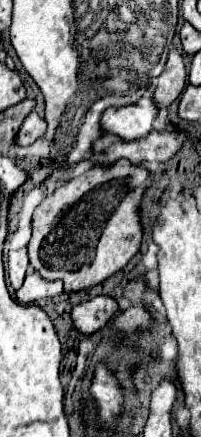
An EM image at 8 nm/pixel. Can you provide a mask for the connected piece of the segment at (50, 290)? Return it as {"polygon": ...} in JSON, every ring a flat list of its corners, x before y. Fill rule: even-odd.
{"polygon":[[35,272,27,274,23,286,17,290,17,300,21,304,33,304,41,298,52,298,63,292,61,282,45,282,43,278,37,278]]}

